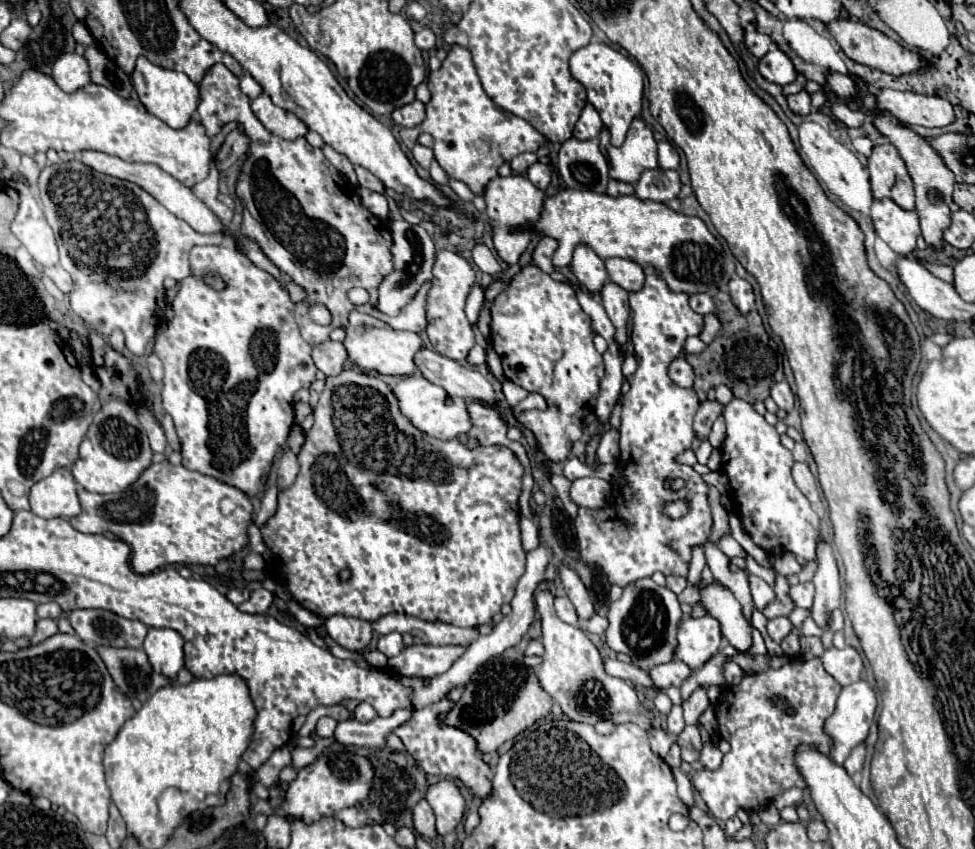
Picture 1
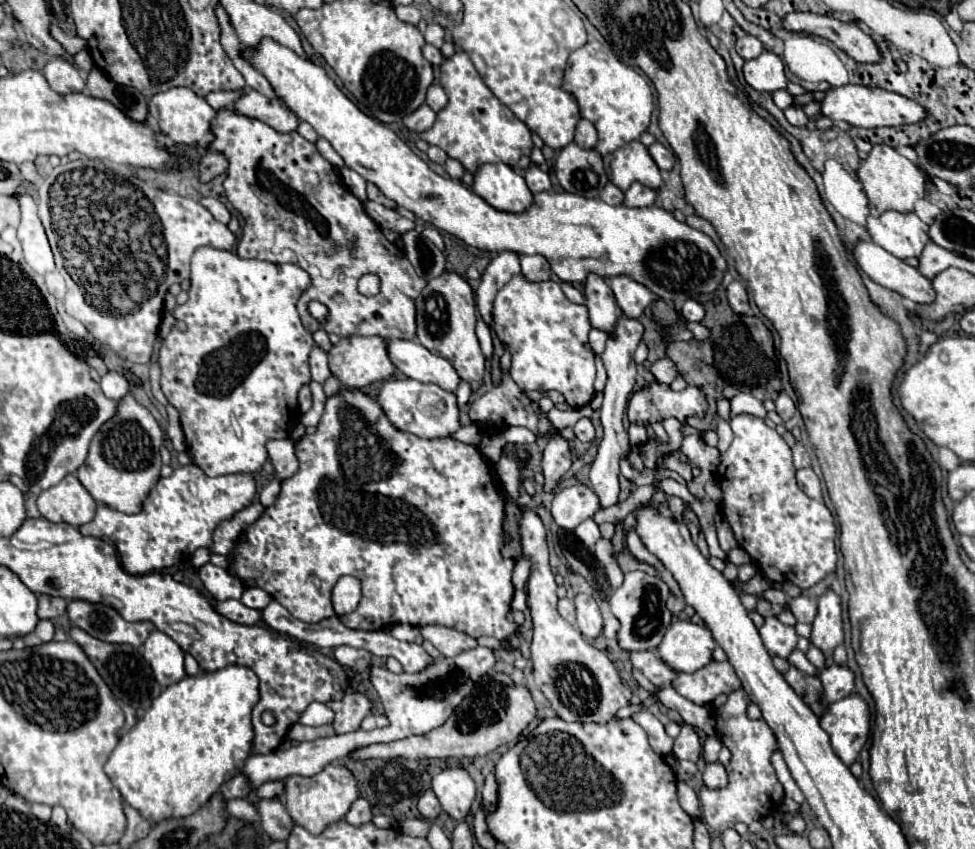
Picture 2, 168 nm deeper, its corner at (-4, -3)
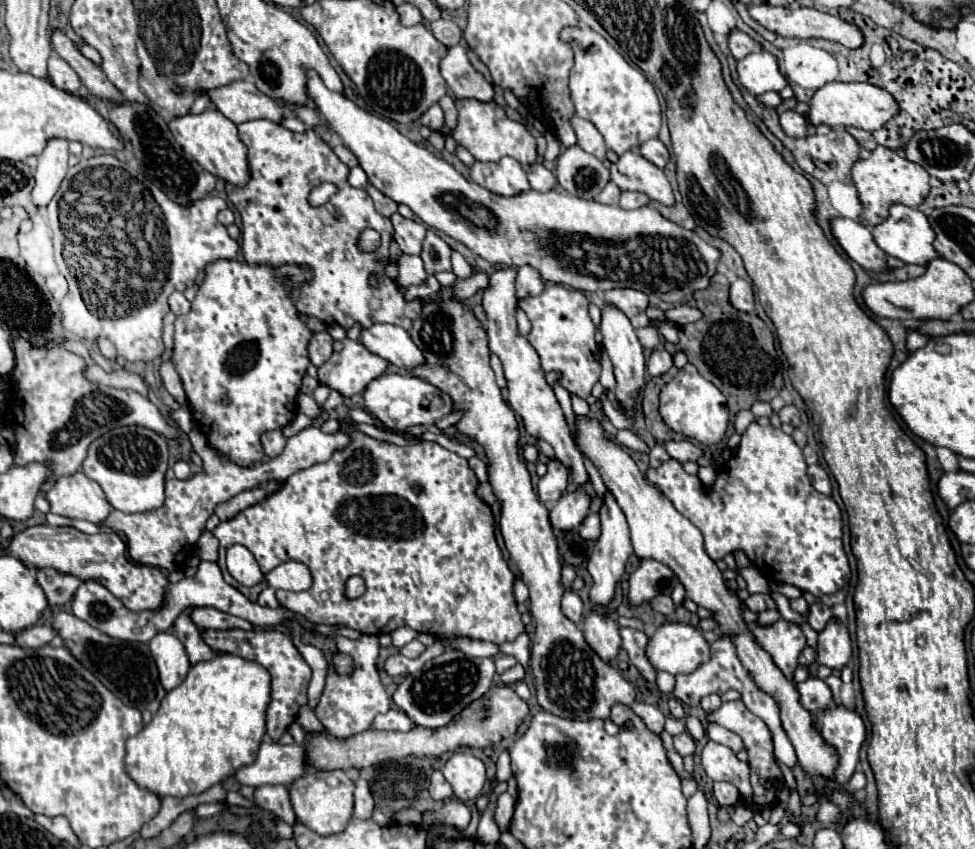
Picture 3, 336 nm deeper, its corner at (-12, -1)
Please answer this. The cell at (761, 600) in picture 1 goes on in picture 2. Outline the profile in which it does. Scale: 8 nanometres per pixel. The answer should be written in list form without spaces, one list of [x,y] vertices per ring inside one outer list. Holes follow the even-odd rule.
[[[770,587],[770,589],[766,589],[764,591],[764,595],[762,595],[766,601],[770,601],[770,603],[778,603],[778,605],[782,605],[784,609],[788,609],[788,599],[786,599],[786,595],[780,591],[780,589],[774,589],[774,587]]]

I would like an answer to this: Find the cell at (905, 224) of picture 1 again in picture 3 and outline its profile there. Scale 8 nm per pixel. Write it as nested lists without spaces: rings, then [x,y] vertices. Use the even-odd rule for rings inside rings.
[[[892,205],[890,207],[890,217],[886,221],[882,221],[880,225],[876,225],[872,235],[874,235],[874,239],[876,239],[876,243],[882,251],[886,251],[892,257],[902,259],[904,263],[928,263],[932,259],[943,258],[932,247],[934,231],[928,223],[928,217],[922,211],[914,209],[914,207]]]

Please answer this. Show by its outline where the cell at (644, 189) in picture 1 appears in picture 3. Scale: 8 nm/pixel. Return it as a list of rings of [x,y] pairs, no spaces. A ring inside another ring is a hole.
[[[626,191],[622,193],[620,197],[620,207],[622,209],[638,209],[642,205],[648,205],[650,203],[650,197],[646,193],[640,193],[640,191]]]

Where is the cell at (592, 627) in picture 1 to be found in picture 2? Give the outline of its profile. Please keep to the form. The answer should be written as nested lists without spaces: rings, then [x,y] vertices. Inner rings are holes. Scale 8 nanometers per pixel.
[[[606,603],[602,605],[602,617],[604,617],[604,637],[616,639],[620,623],[618,623],[618,619],[614,619],[614,615],[610,613],[610,607]]]

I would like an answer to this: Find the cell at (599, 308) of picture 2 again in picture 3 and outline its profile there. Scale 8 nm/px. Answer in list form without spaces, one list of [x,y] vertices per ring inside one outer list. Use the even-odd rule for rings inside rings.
[[[604,305],[602,309],[602,321],[600,321],[600,333],[604,335],[604,347],[614,363],[614,375],[616,375],[616,399],[624,405],[624,411],[632,413],[634,409],[634,393],[644,385],[644,349],[636,337],[636,329],[630,325],[628,317],[614,305]]]

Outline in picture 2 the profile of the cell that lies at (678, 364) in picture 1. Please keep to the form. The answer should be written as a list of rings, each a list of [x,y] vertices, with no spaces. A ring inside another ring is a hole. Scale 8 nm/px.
[[[664,357],[664,359],[658,359],[656,363],[652,363],[650,373],[654,375],[654,379],[656,379],[658,383],[670,383],[670,381],[676,377],[678,369],[674,367],[674,363],[672,363],[668,357]]]

